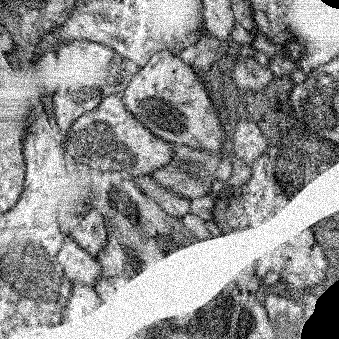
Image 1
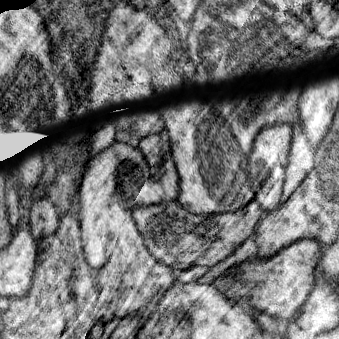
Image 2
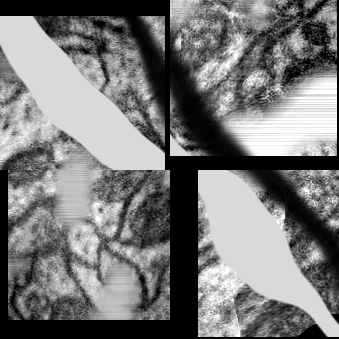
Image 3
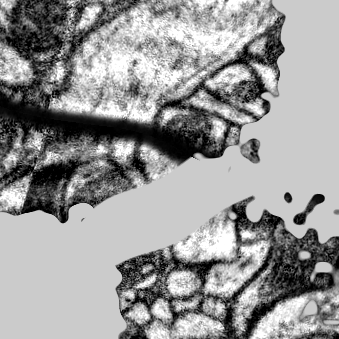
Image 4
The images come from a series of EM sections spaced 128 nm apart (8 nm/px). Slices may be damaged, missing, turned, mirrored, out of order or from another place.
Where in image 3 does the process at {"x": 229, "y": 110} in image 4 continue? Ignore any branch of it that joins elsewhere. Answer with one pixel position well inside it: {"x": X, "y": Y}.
{"x": 152, "y": 261}

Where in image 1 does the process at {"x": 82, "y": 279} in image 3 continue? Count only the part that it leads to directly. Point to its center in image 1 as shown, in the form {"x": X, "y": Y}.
{"x": 85, "y": 308}

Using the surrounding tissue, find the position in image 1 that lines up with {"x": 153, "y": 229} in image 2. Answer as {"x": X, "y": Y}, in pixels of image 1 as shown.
{"x": 116, "y": 68}

